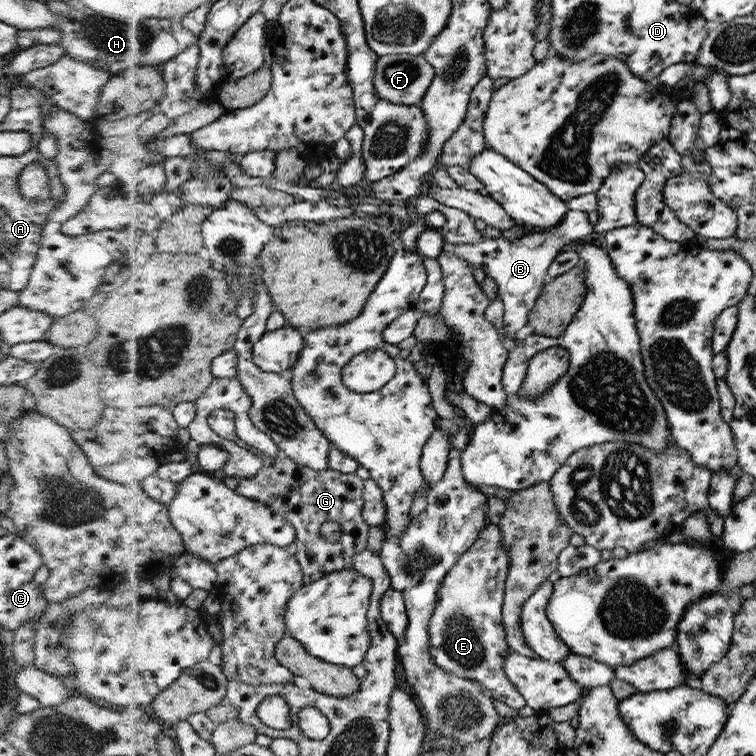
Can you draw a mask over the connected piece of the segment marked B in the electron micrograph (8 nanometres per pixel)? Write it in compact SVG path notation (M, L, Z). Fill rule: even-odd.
M568 209L562 223L549 231L526 230L520 238L510 241L503 236L495 239L480 237L470 244L452 244L445 242L443 252L455 254L469 263L472 268L484 270L487 276L496 281L497 298L504 305L503 321L505 322L502 340L511 340L513 334L527 324L529 315L541 295L541 291L549 280L548 270L557 258L560 248L566 249L571 242L580 241L594 230L594 225L588 219L588 213Z

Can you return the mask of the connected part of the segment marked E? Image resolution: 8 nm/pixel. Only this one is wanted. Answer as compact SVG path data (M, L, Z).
M490 522L479 534L476 543L456 562L443 579L439 591L438 606L430 622L430 653L435 663L450 674L475 680L486 688L492 697L514 710L527 705L523 693L512 684L506 673L506 656L510 648L507 643L506 626L503 625L503 600L506 598L506 580L511 562L506 549L502 547L502 537L498 525Z

